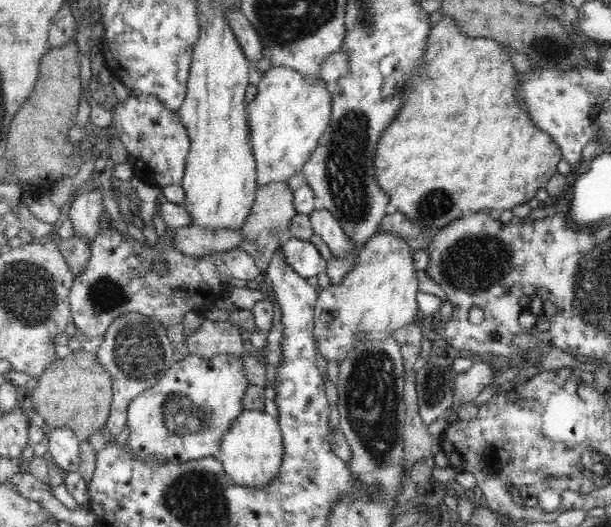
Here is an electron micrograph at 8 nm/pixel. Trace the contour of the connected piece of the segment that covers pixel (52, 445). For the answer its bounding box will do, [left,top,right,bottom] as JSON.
[48,429,80,473]

